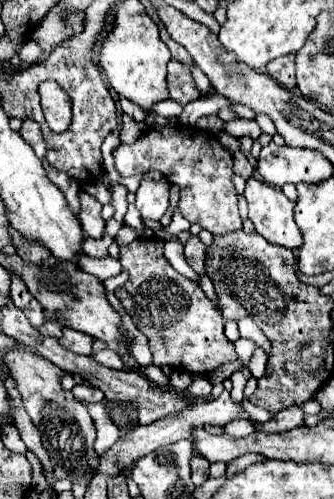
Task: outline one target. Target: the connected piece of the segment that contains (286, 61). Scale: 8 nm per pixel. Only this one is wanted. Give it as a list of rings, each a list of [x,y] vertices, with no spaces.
[[[281,56],[267,64],[267,72],[287,90],[295,88],[295,56]]]

